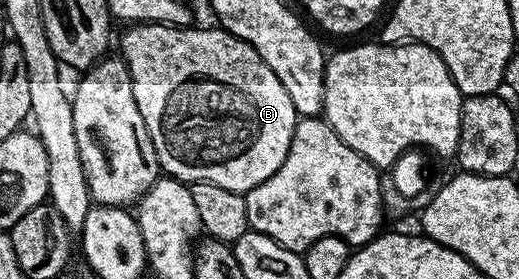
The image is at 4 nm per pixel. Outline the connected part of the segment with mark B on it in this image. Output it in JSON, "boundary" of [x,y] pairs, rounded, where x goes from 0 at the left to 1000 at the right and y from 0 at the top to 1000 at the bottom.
{"boundary":[[[277,82],[243,108],[233,204],[252,262],[256,355],[279,427],[306,602],[324,638],[355,656],[393,649],[472,699],[541,599],[572,430],[565,355],[486,161],[428,97],[376,100]]]}

